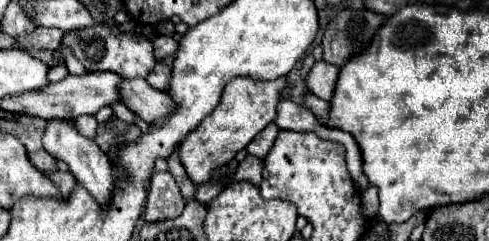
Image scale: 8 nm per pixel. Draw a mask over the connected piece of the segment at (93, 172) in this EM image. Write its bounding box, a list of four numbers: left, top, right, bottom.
[42,120,114,206]

